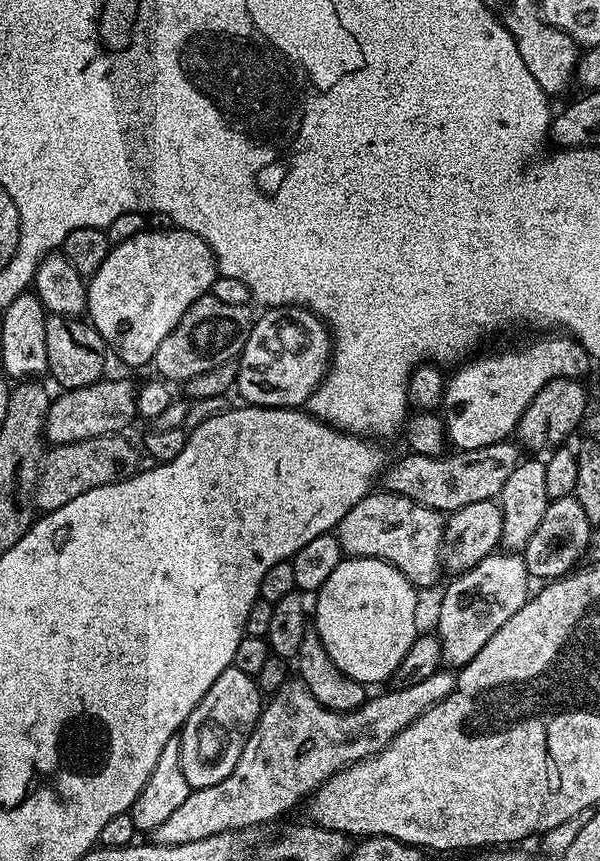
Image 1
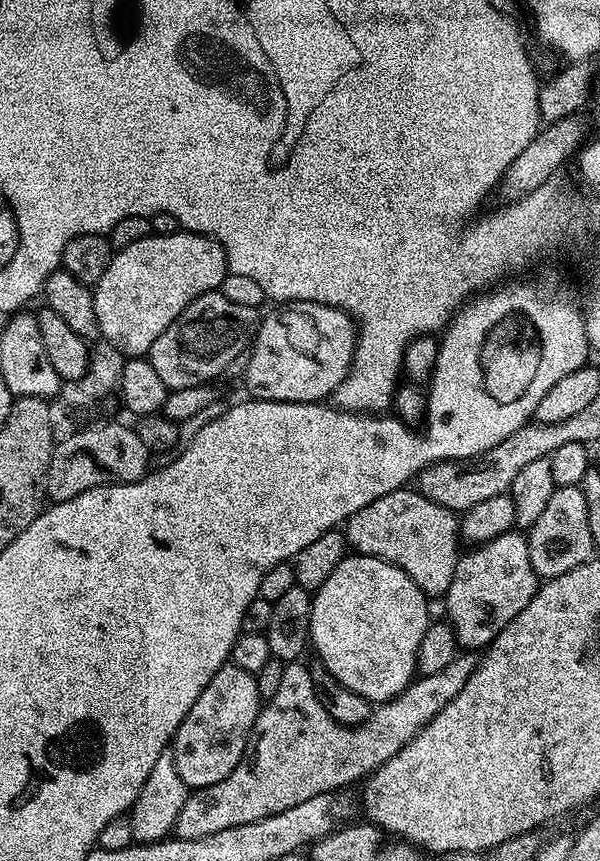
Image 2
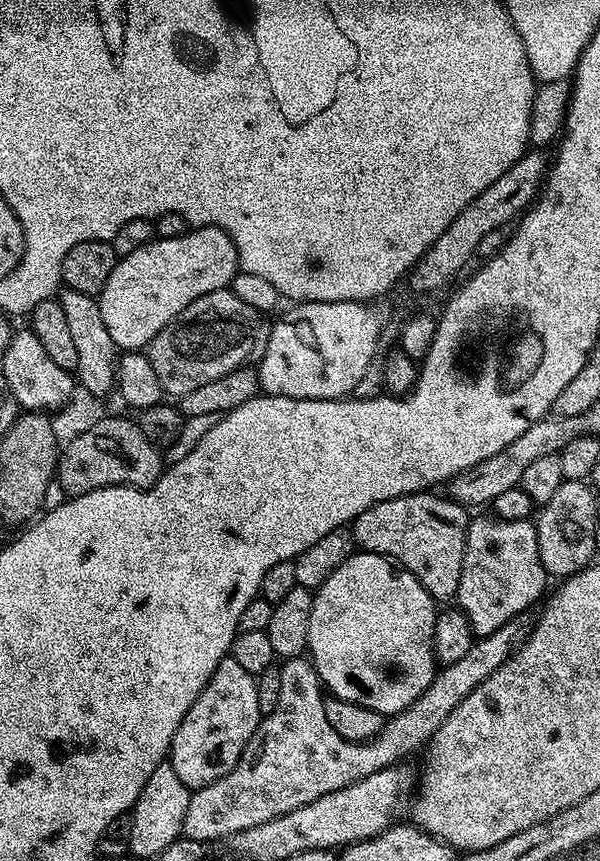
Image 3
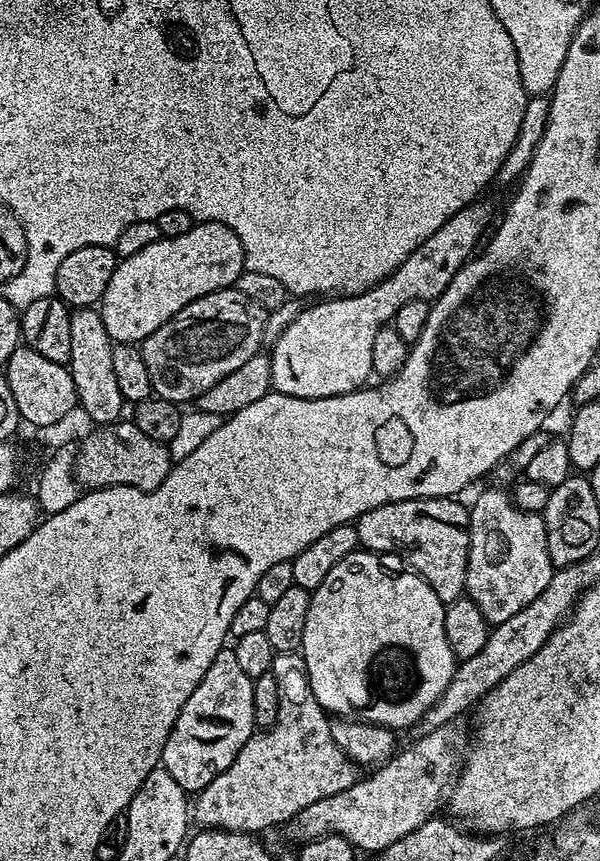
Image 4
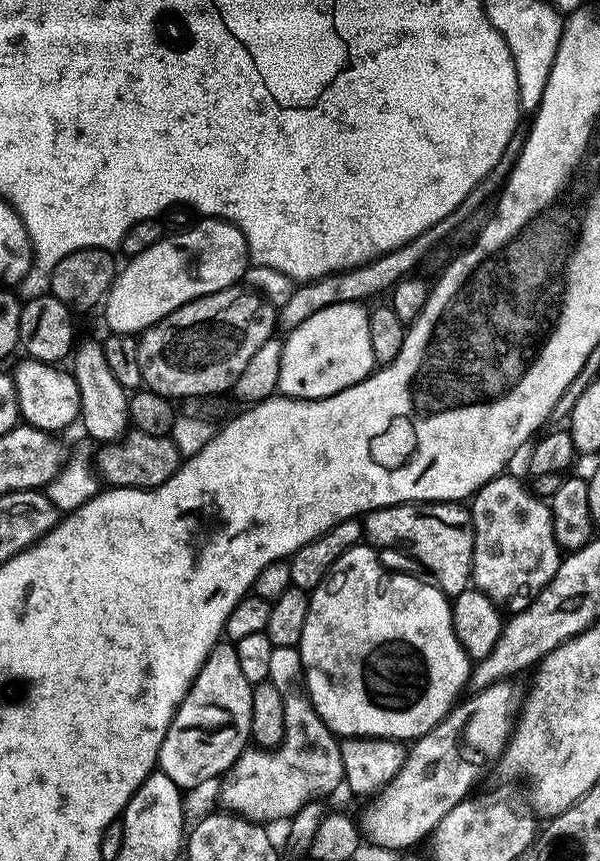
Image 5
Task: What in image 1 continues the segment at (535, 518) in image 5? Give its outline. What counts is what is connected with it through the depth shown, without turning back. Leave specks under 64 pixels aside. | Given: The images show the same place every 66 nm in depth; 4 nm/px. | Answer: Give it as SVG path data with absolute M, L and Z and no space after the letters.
M497 550L482 558L470 570L455 573L440 596L440 609L436 612L435 635L440 638L442 661L449 669L459 670L494 638L494 633L513 614L522 610L530 595L530 577L523 555Z

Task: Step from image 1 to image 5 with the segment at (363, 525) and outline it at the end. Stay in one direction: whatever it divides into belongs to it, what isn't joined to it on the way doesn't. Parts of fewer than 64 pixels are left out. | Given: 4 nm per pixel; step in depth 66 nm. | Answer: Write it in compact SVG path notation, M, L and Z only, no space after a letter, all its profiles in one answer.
M417 502L415 504L395 504L379 508L367 513L363 517L364 534L369 545L377 549L401 548L409 552L426 571L427 575L434 581L436 587L442 589L444 595L455 598L462 594L472 584L472 563L474 562L474 534L472 529L471 511L460 502Z

